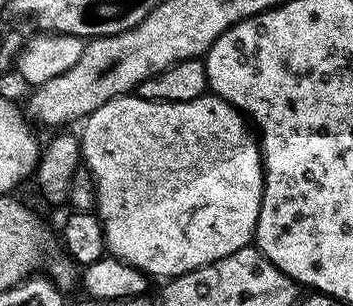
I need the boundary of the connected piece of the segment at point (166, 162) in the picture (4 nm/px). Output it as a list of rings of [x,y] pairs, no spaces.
[[[132,93],[117,97],[113,101],[105,101],[101,109],[97,109],[82,120],[82,127],[83,163],[90,169],[95,182],[95,205],[98,219],[103,226],[106,250],[115,258],[133,265],[148,277],[160,275],[160,280],[166,281],[177,275],[201,269],[213,261],[221,261],[221,257],[229,257],[229,253],[237,253],[237,249],[248,246],[254,240],[257,217],[261,213],[263,200],[263,154],[259,152],[259,140],[252,124],[248,122],[242,111],[229,105],[224,99],[208,93],[193,101],[158,103],[145,101],[137,93]]]

